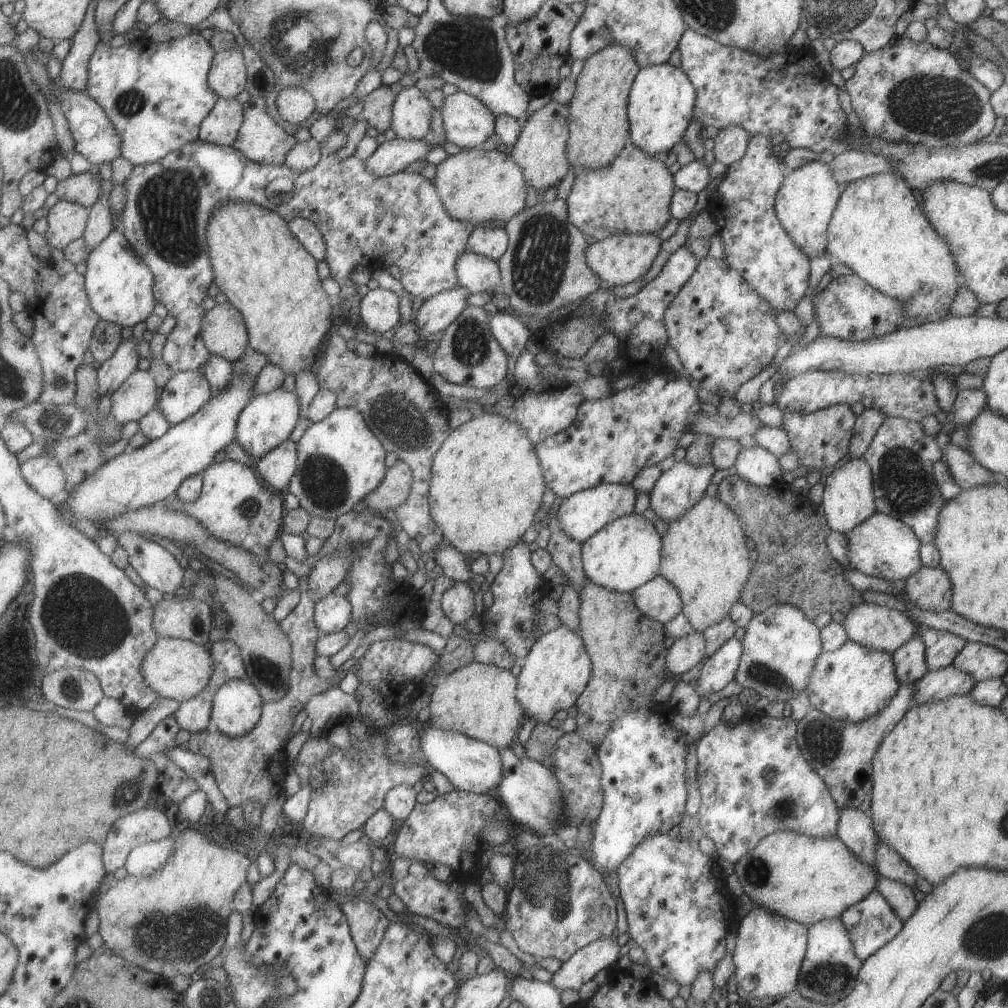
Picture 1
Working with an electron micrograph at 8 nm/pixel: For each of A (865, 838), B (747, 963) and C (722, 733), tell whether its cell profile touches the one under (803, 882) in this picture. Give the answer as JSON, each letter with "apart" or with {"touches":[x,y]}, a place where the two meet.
{"A":{"touches":[853,854]},"B":{"touches":[780,916]},"C":{"touches":[784,830]}}

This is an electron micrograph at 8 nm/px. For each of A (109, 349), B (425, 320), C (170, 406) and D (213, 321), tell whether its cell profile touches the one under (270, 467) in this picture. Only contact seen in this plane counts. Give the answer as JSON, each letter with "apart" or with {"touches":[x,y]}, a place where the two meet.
{"A":"apart","B":"apart","C":"apart","D":"apart"}

